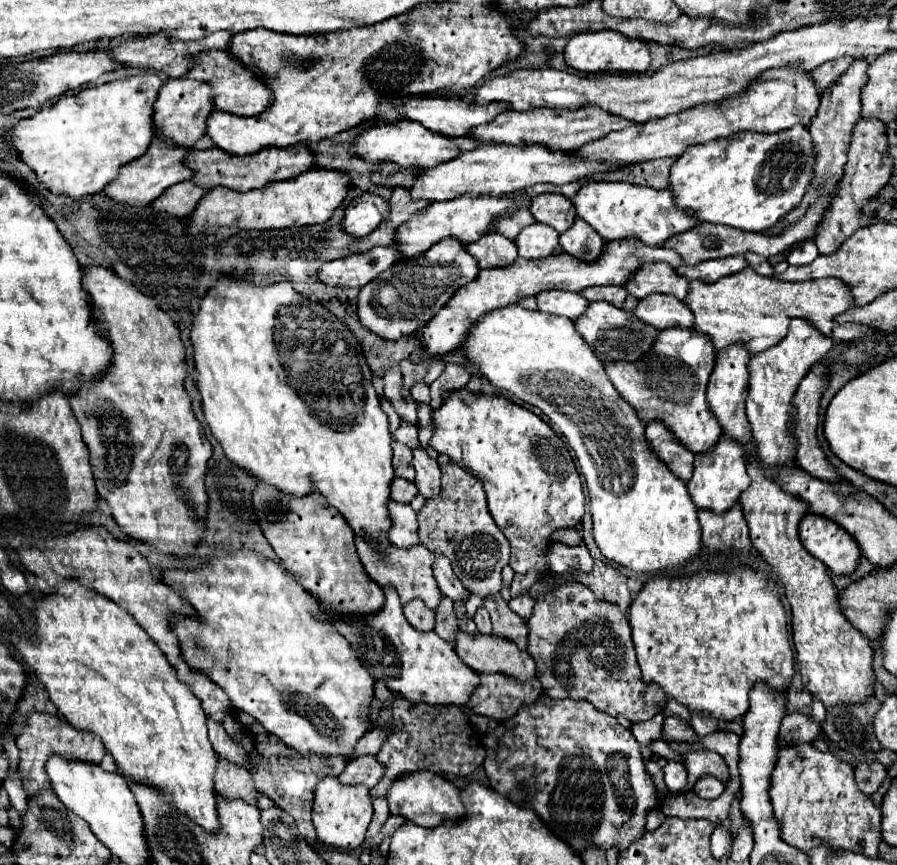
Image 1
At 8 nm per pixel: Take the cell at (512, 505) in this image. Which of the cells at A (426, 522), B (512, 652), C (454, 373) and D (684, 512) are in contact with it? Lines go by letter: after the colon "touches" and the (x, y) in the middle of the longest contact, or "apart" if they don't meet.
A: touches (487, 506)
B: apart
C: touches (441, 396)
D: touches (583, 484)

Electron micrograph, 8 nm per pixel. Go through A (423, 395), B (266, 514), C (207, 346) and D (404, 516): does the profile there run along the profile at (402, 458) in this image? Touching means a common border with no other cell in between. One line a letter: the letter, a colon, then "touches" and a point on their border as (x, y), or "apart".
A: apart
B: apart
C: touches (391, 458)
D: apart

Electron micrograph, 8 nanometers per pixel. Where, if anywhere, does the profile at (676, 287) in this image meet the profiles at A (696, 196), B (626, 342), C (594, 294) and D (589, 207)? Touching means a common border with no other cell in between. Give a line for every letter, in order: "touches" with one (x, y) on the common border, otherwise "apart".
A: apart
B: apart
C: touches (630, 293)
D: apart

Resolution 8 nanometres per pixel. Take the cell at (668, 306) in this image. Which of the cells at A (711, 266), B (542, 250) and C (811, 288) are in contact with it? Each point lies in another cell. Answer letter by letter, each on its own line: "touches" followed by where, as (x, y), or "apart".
A: apart
B: apart
C: touches (691, 312)

